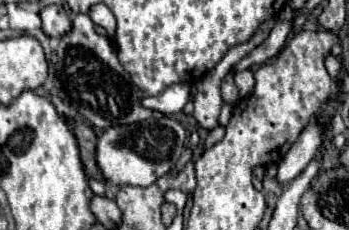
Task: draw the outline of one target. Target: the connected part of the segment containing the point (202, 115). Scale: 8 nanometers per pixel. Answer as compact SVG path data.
M276 19L262 23L262 27L258 29L258 35L254 35L254 39L250 39L250 43L242 43L238 47L232 47L226 53L226 57L222 59L222 63L218 63L218 67L214 67L214 71L206 73L196 83L198 95L194 97L194 117L204 129L210 131L218 125L218 115L220 115L220 107L222 107L220 83L222 83L224 75L234 67L234 63L238 63L242 57L246 57L254 47L258 47L268 37L274 23L276 23Z

